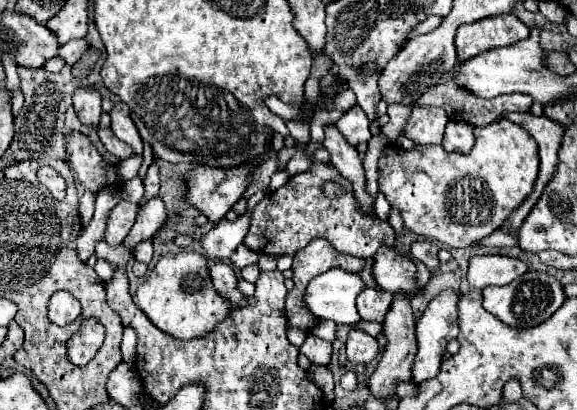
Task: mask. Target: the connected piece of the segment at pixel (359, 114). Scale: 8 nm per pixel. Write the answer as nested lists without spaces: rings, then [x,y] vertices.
[[[354,106],[352,110],[348,110],[336,122],[336,128],[340,130],[340,134],[344,134],[344,138],[350,146],[358,146],[360,142],[368,142],[372,136],[370,134],[370,122],[368,122],[368,118],[360,106]]]

